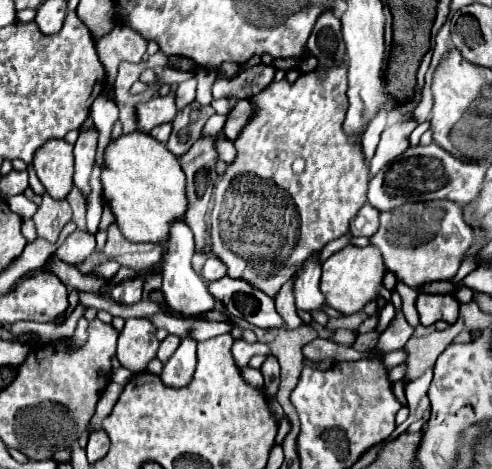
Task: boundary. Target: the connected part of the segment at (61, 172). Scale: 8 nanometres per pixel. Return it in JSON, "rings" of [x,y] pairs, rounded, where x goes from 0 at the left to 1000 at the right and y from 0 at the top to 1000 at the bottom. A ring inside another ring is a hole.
{"rings":[[[134,299],[98,303],[98,311],[73,324],[65,354],[106,422],[130,422],[142,409],[150,371],[146,307]]]}

